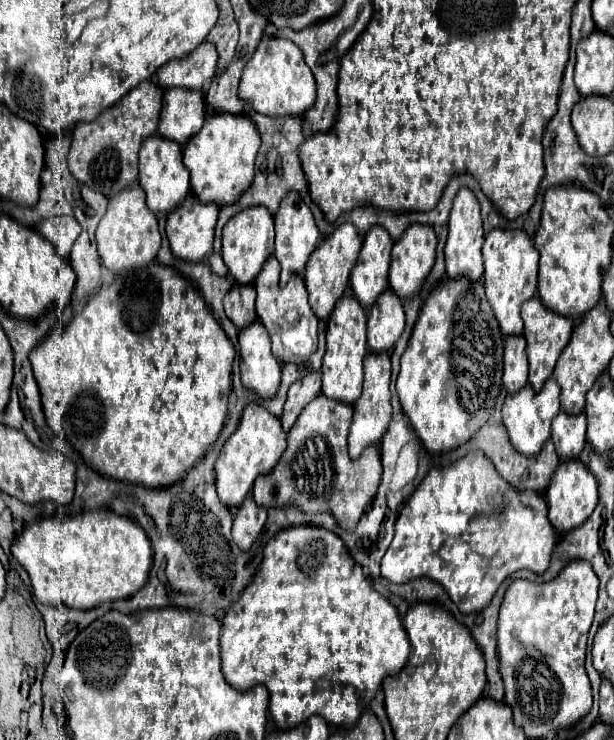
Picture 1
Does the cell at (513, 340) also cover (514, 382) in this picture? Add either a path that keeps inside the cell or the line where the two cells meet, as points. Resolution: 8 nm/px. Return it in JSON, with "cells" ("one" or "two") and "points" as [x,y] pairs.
{"cells":"one","points":[[519,346]]}

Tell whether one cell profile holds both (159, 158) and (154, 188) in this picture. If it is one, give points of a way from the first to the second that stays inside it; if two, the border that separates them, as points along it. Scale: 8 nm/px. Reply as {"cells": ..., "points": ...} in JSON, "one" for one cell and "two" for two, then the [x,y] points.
{"cells":"one","points":[[155,173]]}

